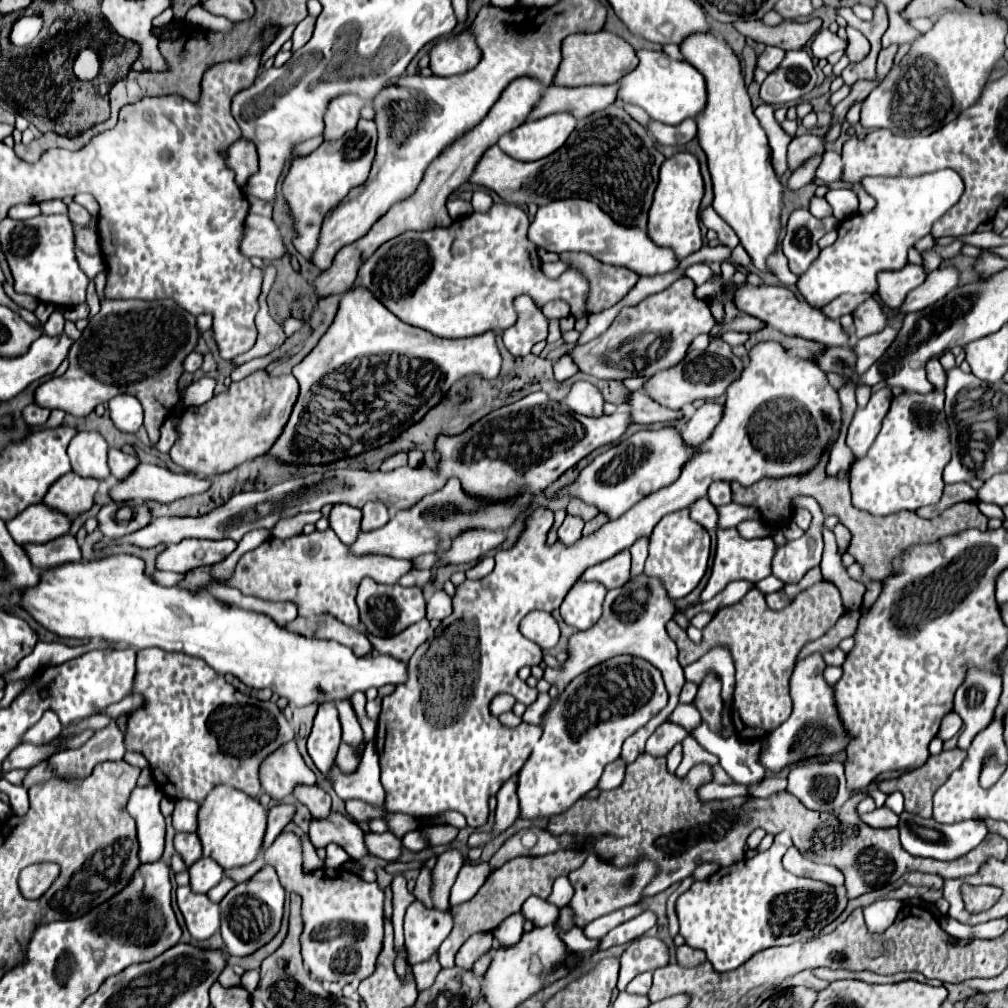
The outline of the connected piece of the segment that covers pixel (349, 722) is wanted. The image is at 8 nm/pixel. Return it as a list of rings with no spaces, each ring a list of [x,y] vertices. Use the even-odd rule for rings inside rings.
[[[348,700],[336,702],[338,714],[340,714],[340,724],[342,724],[342,742],[346,742],[352,748],[358,748],[364,742],[362,728],[358,724],[358,718],[354,714],[354,708]]]

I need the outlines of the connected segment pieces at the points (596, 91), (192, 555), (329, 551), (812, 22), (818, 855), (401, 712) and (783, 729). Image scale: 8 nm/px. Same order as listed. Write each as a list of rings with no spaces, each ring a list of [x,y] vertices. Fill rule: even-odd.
[[[618,84],[582,86],[582,88],[548,86],[544,90],[544,96],[540,98],[540,104],[536,104],[536,108],[530,112],[528,120],[538,120],[556,112],[568,112],[580,120],[612,104],[616,100],[616,90]]]
[[[188,538],[178,544],[166,546],[164,552],[156,556],[156,570],[168,572],[188,572],[196,566],[212,566],[222,562],[228,554],[236,550],[234,540],[196,540]]]
[[[328,528],[324,532],[314,530],[312,534],[298,534],[286,540],[270,536],[256,550],[246,552],[238,564],[236,572],[222,584],[238,588],[242,594],[284,602],[292,600],[298,604],[298,614],[332,614],[348,626],[358,626],[358,606],[356,592],[362,578],[370,576],[382,584],[396,584],[402,574],[412,570],[410,560],[396,560],[390,556],[352,556],[348,546],[338,540],[338,536]]]
[[[810,18],[808,22],[792,22],[784,20],[778,26],[766,26],[762,22],[736,22],[734,28],[744,34],[746,38],[752,38],[762,44],[772,44],[784,50],[800,50],[804,44],[820,30],[820,20]]]
[[[640,754],[632,764],[626,766],[626,778],[616,790],[602,792],[598,798],[576,800],[576,804],[572,804],[572,808],[568,808],[568,812],[562,812],[560,816],[552,816],[552,820],[548,820],[546,828],[552,834],[566,832],[572,836],[582,836],[582,838],[592,836],[594,838],[592,850],[604,862],[608,862],[612,866],[632,866],[638,862],[640,856],[650,858],[658,866],[658,872],[650,880],[650,884],[644,888],[644,892],[642,892],[644,896],[654,896],[654,894],[666,890],[670,884],[684,880],[686,876],[690,876],[694,872],[694,868],[700,862],[714,860],[720,866],[736,864],[738,860],[742,860],[746,838],[754,828],[764,828],[768,834],[778,834],[778,832],[786,830],[786,832],[790,832],[792,842],[800,850],[802,856],[810,858],[816,864],[836,866],[846,878],[844,886],[848,890],[848,898],[856,898],[856,896],[866,894],[870,890],[892,884],[912,870],[938,872],[938,876],[942,876],[942,878],[958,878],[958,876],[974,874],[980,868],[980,864],[990,856],[994,856],[998,860],[1006,858],[1006,838],[995,833],[988,833],[984,838],[984,844],[980,844],[980,848],[974,848],[974,852],[970,852],[968,856],[964,856],[960,860],[942,862],[942,860],[932,860],[932,858],[910,856],[898,840],[898,828],[872,828],[860,820],[860,816],[856,812],[856,804],[864,798],[860,794],[852,796],[852,800],[848,800],[848,804],[844,804],[844,808],[838,808],[836,812],[830,812],[830,814],[812,812],[812,810],[804,808],[804,804],[800,804],[800,800],[796,800],[796,796],[792,796],[790,792],[778,792],[778,794],[772,794],[770,798],[744,796],[744,798],[732,798],[732,800],[712,800],[712,802],[704,804],[698,798],[698,788],[710,780],[712,780],[712,768],[708,764],[694,766],[688,772],[688,776],[678,778],[675,774],[668,772],[665,757],[655,758],[648,756],[648,754]],[[822,842],[842,842],[842,844],[834,846],[834,848],[822,848]]]
[[[758,342],[748,356],[750,360],[740,374],[740,380],[734,380],[728,386],[728,406],[724,404],[722,422],[704,442],[704,448],[682,468],[682,474],[676,482],[648,494],[648,498],[636,502],[624,516],[608,520],[596,532],[572,546],[564,546],[560,544],[560,540],[552,546],[546,544],[546,536],[554,526],[554,516],[552,510],[540,506],[526,516],[524,530],[518,536],[516,544],[510,550],[496,552],[496,566],[486,578],[466,580],[456,586],[456,594],[452,598],[452,616],[444,620],[444,624],[436,630],[436,638],[416,648],[416,652],[410,656],[408,680],[404,684],[398,684],[390,696],[382,698],[382,712],[376,730],[376,752],[380,756],[382,786],[386,790],[384,810],[410,814],[414,818],[430,818],[442,810],[456,810],[466,818],[468,826],[484,826],[488,820],[488,800],[512,774],[520,772],[524,760],[528,760],[534,744],[540,740],[540,726],[520,724],[516,728],[506,728],[490,712],[490,702],[500,692],[512,694],[522,704],[532,704],[538,696],[536,688],[530,688],[518,678],[518,670],[522,666],[542,662],[542,650],[520,633],[520,620],[534,608],[548,612],[556,610],[586,568],[612,558],[620,550],[630,548],[636,538],[650,536],[652,528],[666,514],[688,508],[692,502],[706,496],[706,490],[712,482],[736,480],[742,486],[750,486],[764,476],[782,478],[790,474],[802,474],[816,466],[820,454],[826,448],[832,448],[832,442],[836,440],[840,428],[840,400],[836,390],[828,384],[826,374],[820,370],[820,366],[812,358],[790,356],[778,342]],[[822,412],[830,414],[830,422],[822,418]]]
[[[814,652],[800,660],[792,672],[790,678],[790,696],[792,696],[792,714],[786,722],[782,722],[776,730],[772,730],[768,736],[768,750],[762,752],[760,762],[766,770],[772,774],[778,774],[784,766],[790,766],[794,762],[812,758],[812,756],[832,756],[836,752],[842,752],[846,748],[848,736],[840,724],[836,704],[834,704],[834,690],[830,684],[824,682],[822,670],[824,660],[820,652]]]

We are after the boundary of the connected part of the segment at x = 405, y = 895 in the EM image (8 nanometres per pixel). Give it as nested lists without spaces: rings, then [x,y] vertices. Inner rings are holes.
[[[396,874],[392,880],[392,924],[394,924],[394,942],[398,948],[404,946],[404,934],[402,934],[402,920],[406,908],[412,904],[416,898],[406,887],[406,878],[402,874]]]

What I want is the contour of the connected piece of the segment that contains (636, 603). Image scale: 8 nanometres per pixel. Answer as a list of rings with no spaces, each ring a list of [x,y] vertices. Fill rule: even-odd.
[[[646,574],[632,576],[628,584],[608,590],[604,598],[604,614],[600,616],[600,620],[592,628],[580,630],[568,638],[568,648],[566,648],[568,660],[562,662],[558,668],[545,668],[543,678],[548,680],[552,686],[556,686],[560,694],[572,682],[572,678],[580,676],[582,672],[590,670],[592,666],[612,656],[620,656],[620,654],[638,656],[638,658],[648,660],[662,672],[666,690],[670,694],[668,706],[662,710],[662,714],[670,716],[672,710],[678,706],[678,694],[686,682],[684,670],[678,664],[676,644],[666,632],[666,622],[670,622],[678,612],[682,610],[678,610],[674,600],[666,596],[664,586],[660,584],[660,580],[656,580],[656,576],[654,578]]]

